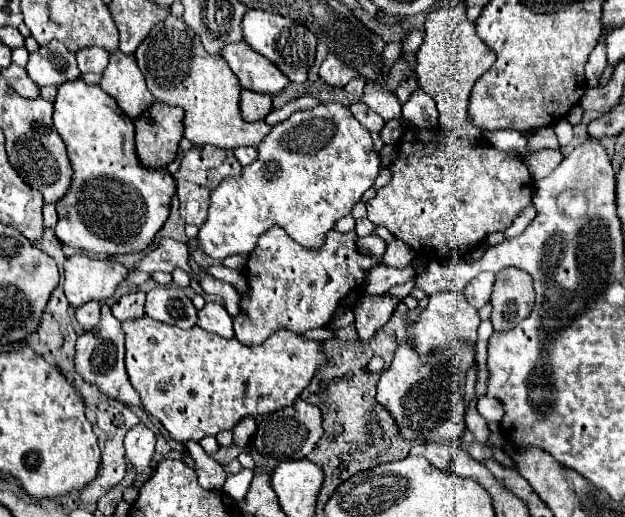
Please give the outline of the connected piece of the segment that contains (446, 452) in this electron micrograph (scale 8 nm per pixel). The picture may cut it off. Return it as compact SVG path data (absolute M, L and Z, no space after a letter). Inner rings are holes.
M429 443L429 445L415 445L411 449L411 455L421 455L425 457L431 465L435 465L437 469L447 471L449 463L451 463L451 455L453 455L453 447L445 445L445 443Z

